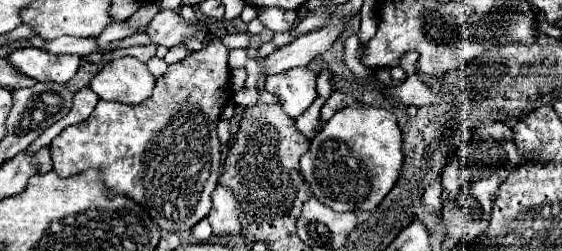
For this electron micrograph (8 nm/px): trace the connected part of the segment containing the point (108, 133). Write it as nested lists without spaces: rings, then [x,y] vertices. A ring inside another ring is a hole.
[[[215,37],[207,49],[191,53],[187,59],[169,65],[157,79],[153,95],[145,103],[123,105],[115,101],[99,101],[89,119],[67,127],[51,141],[53,171],[61,177],[71,177],[89,167],[101,169],[107,187],[141,203],[161,229],[181,233],[197,225],[211,209],[211,193],[219,179],[221,143],[217,137],[217,123],[231,93],[227,53],[229,49]]]

